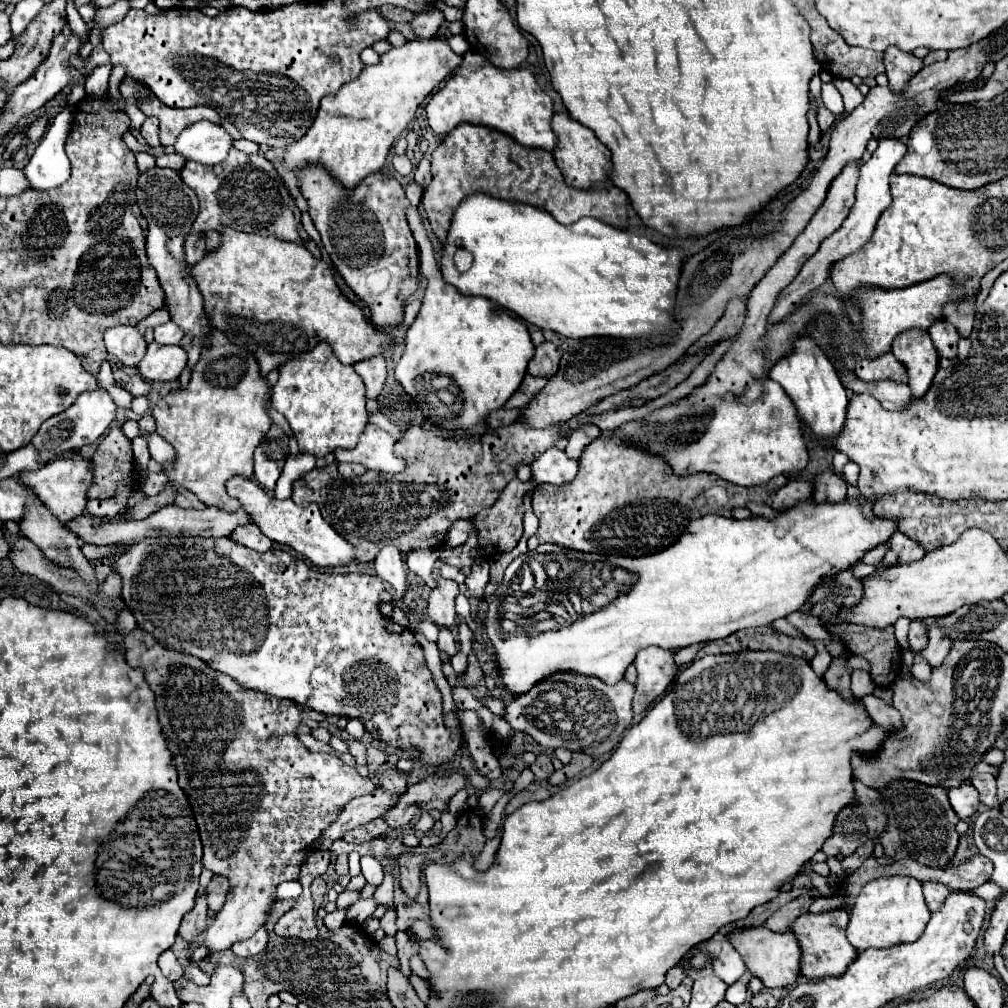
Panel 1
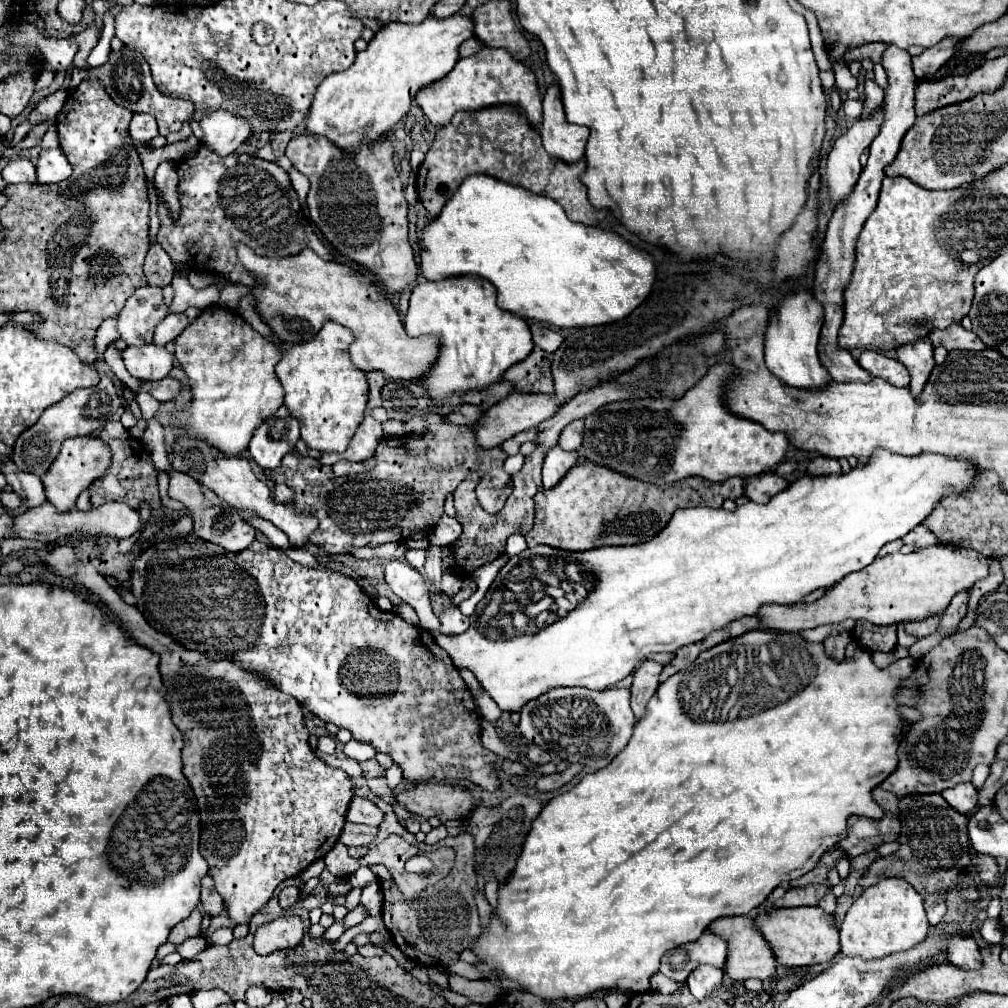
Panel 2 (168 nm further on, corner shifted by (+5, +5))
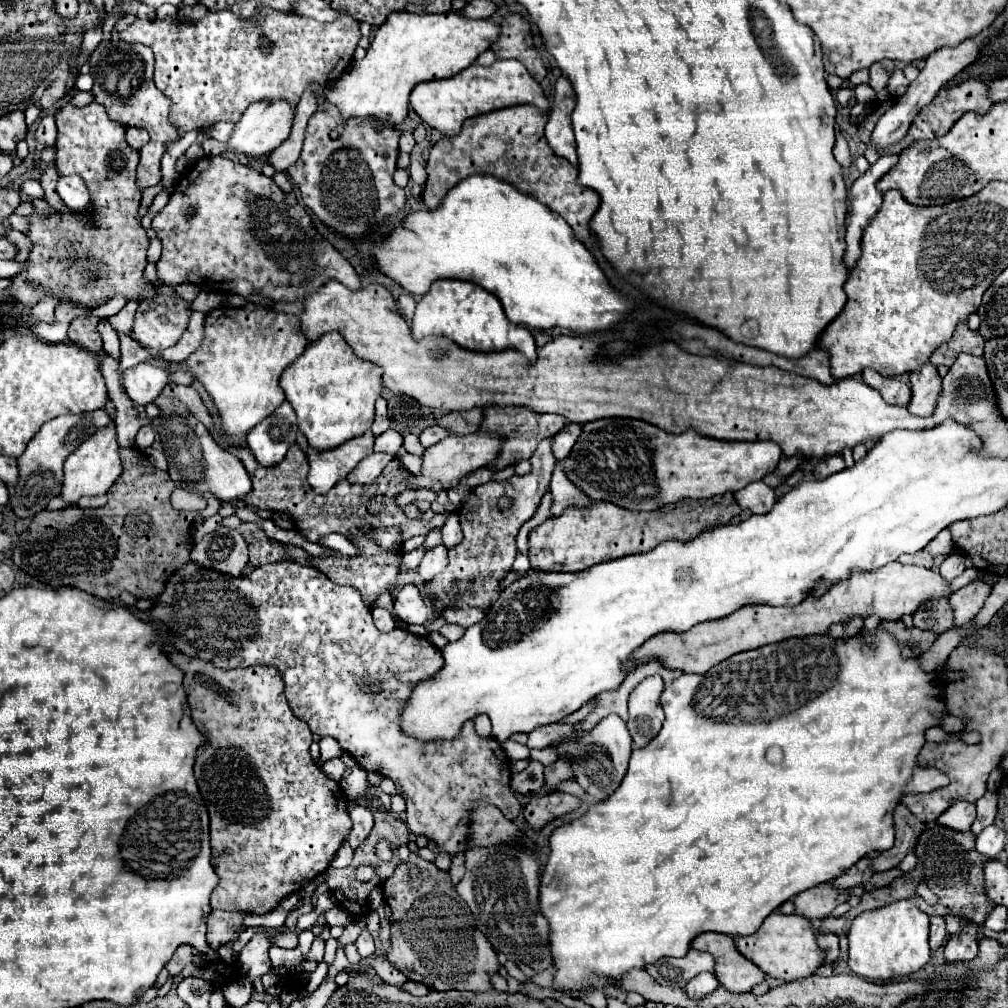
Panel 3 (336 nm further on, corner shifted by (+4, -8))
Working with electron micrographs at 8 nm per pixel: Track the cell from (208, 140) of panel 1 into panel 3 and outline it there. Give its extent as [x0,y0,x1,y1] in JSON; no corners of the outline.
[225,100,295,158]

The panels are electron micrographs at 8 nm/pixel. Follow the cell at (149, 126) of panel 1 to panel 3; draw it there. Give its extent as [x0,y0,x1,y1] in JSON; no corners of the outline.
[127,128,149,150]

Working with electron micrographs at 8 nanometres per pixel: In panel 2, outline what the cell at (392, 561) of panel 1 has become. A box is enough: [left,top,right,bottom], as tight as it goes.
[384,561,440,631]

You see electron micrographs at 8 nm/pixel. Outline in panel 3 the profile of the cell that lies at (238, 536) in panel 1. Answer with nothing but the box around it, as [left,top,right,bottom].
[191,524,249,576]

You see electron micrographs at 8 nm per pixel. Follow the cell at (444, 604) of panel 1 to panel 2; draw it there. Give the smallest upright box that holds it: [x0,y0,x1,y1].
[424,545,442,585]

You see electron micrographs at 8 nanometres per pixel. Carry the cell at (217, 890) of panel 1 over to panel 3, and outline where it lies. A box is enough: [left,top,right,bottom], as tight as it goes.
[207,910,241,950]

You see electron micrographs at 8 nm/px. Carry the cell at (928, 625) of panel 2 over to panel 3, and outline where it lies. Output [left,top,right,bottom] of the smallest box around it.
[913,598,953,634]

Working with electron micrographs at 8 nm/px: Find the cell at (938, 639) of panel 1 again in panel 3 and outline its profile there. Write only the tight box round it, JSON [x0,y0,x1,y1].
[949,580,991,626]

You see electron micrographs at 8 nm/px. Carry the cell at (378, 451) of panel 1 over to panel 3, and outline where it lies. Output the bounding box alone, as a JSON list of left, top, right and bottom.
[307,430,375,494]

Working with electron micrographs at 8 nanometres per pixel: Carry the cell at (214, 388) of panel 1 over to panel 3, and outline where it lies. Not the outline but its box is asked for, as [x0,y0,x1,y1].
[185,306,307,444]

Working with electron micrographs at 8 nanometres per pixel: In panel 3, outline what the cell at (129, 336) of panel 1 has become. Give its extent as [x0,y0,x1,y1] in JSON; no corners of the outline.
[131,294,191,352]

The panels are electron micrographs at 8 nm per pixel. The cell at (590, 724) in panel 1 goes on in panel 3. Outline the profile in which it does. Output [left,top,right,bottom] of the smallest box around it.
[527,714,633,800]

